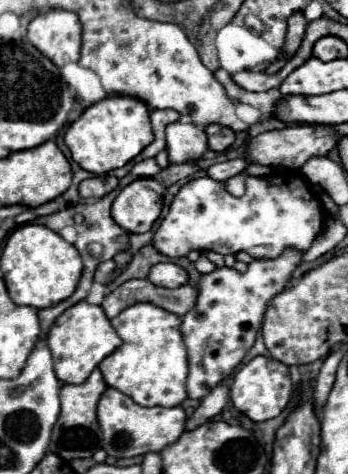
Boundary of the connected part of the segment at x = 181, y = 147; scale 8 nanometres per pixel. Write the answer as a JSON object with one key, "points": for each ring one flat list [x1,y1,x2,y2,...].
{"points":[[175,121,167,125,167,153,169,163,187,163,201,159,207,151,207,135,193,123]]}

